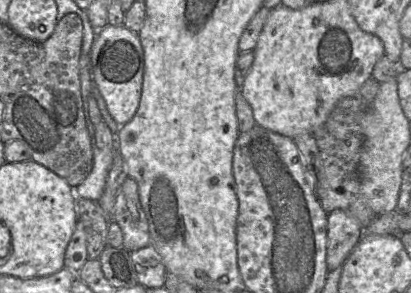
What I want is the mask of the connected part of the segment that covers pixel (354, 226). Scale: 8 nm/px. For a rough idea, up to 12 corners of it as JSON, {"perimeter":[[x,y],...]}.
{"perimeter":[[341,209],[327,215],[328,272],[340,268],[363,237]]}

